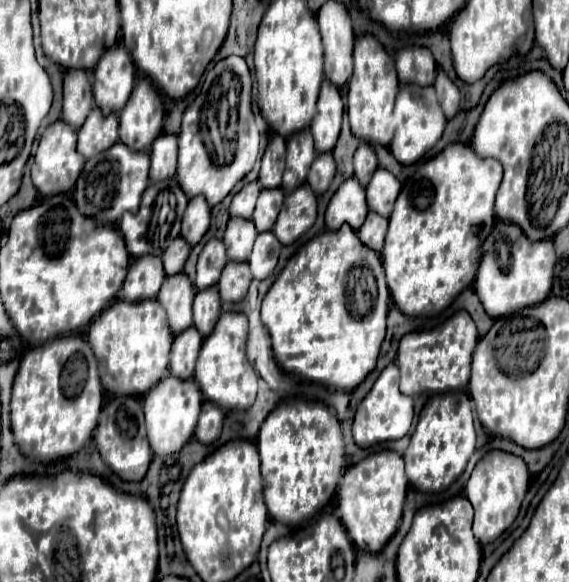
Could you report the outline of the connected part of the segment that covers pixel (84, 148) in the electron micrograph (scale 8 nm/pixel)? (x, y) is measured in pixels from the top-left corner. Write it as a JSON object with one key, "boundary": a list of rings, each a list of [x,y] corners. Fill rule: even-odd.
{"boundary":[[[91,111],[91,115],[87,117],[87,123],[77,131],[79,135],[77,151],[85,159],[91,159],[107,151],[109,147],[113,147],[119,141],[117,129],[119,129],[117,115],[111,115],[111,119],[103,119],[99,111]]]}

